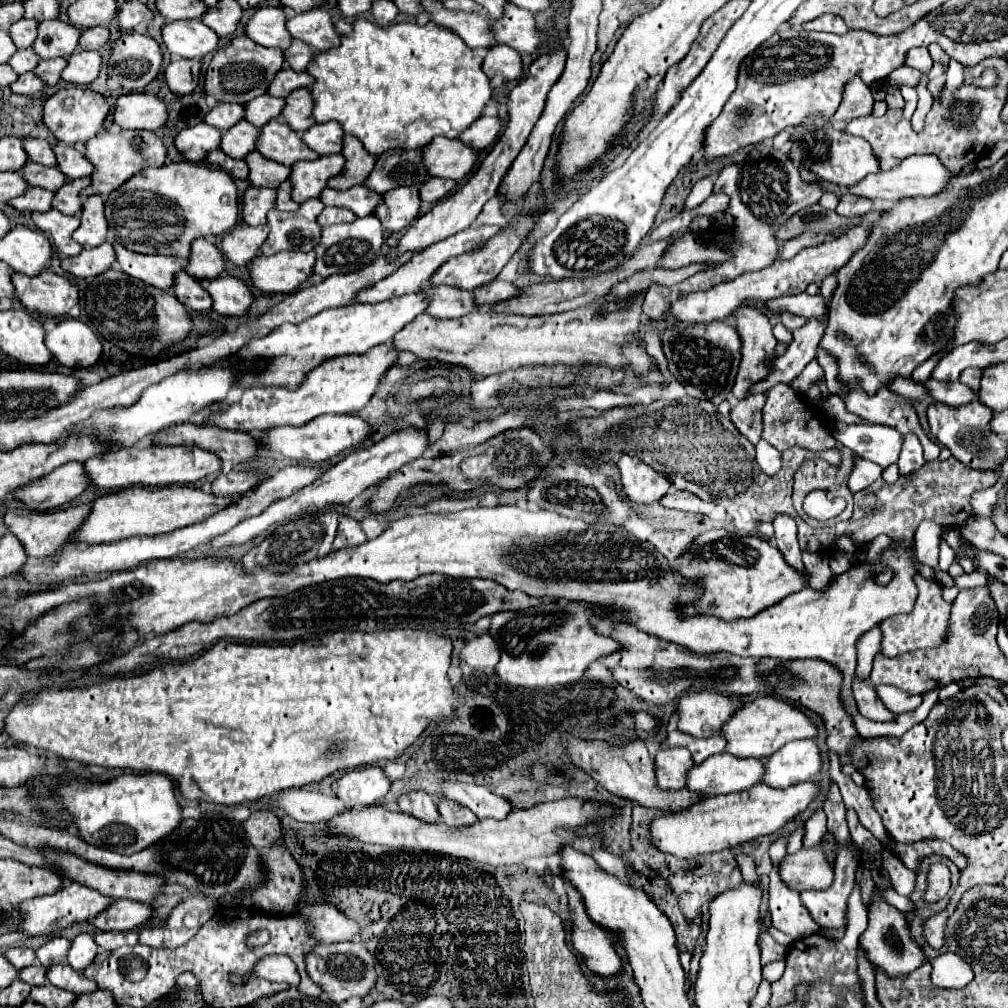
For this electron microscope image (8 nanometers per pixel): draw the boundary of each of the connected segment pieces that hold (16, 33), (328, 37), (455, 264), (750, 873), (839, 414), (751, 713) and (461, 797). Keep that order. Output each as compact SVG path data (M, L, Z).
M20 19L10 27L10 39L18 49L28 49L32 45L32 41L36 39L36 21L30 19Z
M310 9L310 11L298 13L296 17L288 19L286 27L294 39L300 39L306 45L312 45L314 53L340 45L332 19L324 9Z
M520 217L518 221L514 221L508 227L504 227L502 233L498 233L496 237L492 237L482 249L472 251L472 253L464 253L460 257L452 257L450 261L442 263L434 271L434 275L428 279L428 283L430 285L450 285L450 287L456 287L456 289L476 289L476 287L480 287L480 285L496 279L498 273L502 271L502 267L520 249L520 245L526 241L526 237L532 233L534 227L536 227L536 219Z
M738 853L738 855L736 855L736 861L738 861L738 865L740 865L742 879L744 879L746 883L758 881L758 873L754 873L754 871L756 871L756 865L754 865L754 857L752 857L752 855Z
M831 395L827 401L823 402L824 411L836 421L842 421L842 423L860 423L862 419L856 417L854 413L848 413L844 403L840 401L840 397L837 395Z
M760 697L744 705L734 713L734 717L724 725L724 737L728 737L728 753L736 757L756 757L764 759L782 749L786 743L796 739L810 739L818 735L818 727L806 717L800 709L792 707L790 703L774 697Z
M444 783L444 795L468 807L478 819L504 819L512 811L508 799L490 793L490 789L482 785L466 785L466 783Z

